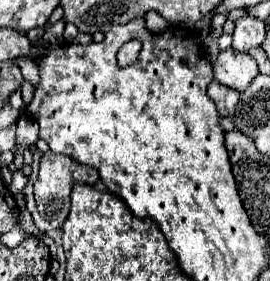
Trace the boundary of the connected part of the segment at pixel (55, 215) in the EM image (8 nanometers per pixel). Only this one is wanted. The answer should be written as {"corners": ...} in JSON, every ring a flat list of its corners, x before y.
{"corners":[[55,152,43,154,41,166,39,166,39,176,37,176,37,182,35,182,35,202,37,202,39,214,45,220,49,220,53,228,61,228,67,214,69,214,69,192,71,192,73,184,81,182,81,184,93,186,97,180,99,180,99,174,97,174,95,168,91,170,89,166,79,164,79,162,71,160,71,158,65,158,65,156,55,154]]}

